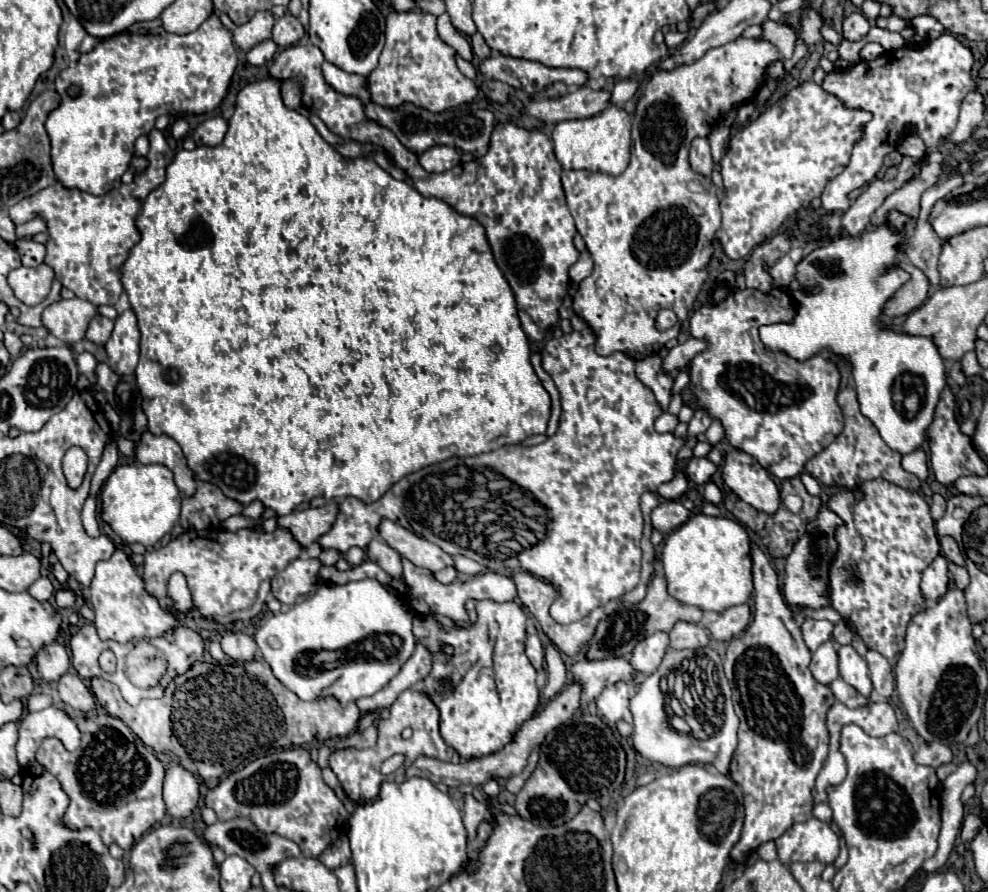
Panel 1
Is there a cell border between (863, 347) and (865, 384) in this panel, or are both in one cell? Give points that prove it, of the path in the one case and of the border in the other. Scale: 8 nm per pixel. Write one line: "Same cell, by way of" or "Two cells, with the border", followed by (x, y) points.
Same cell, by way of (863, 367)

